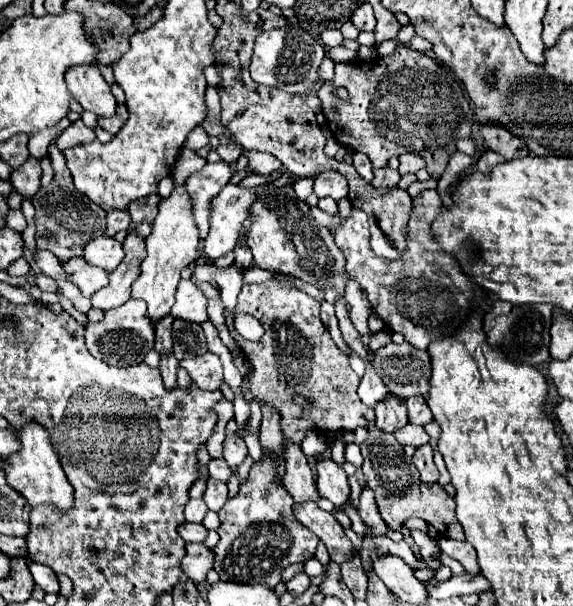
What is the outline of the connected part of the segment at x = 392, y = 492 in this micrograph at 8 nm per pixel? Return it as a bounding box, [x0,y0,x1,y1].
[360,425,466,541]

